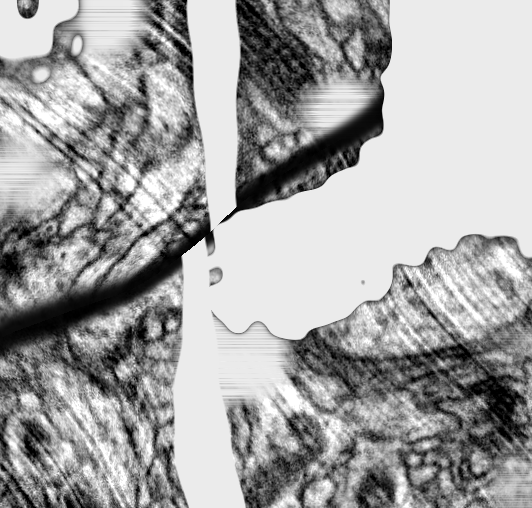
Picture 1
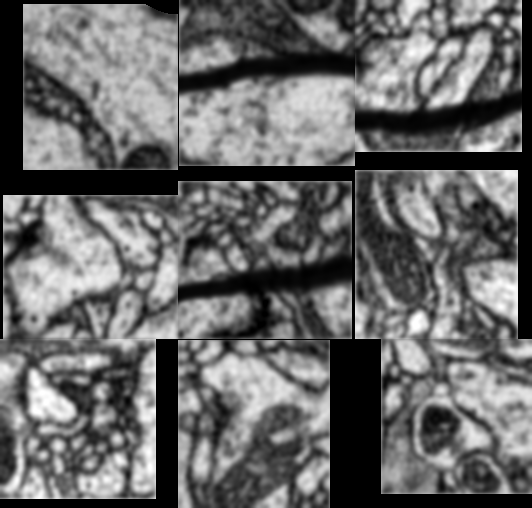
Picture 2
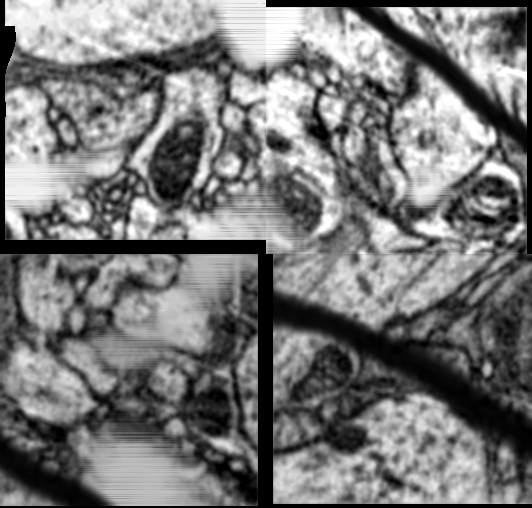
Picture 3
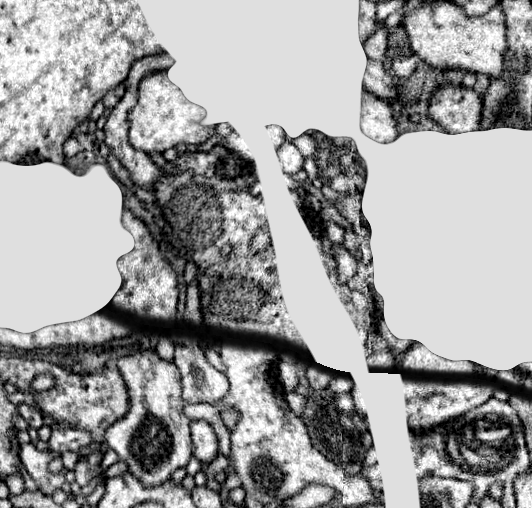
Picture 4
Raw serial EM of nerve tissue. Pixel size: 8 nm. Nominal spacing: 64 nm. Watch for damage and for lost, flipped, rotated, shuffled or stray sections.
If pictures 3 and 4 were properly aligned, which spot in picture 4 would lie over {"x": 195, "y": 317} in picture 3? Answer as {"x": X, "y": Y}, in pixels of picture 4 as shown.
{"x": 496, "y": 51}

